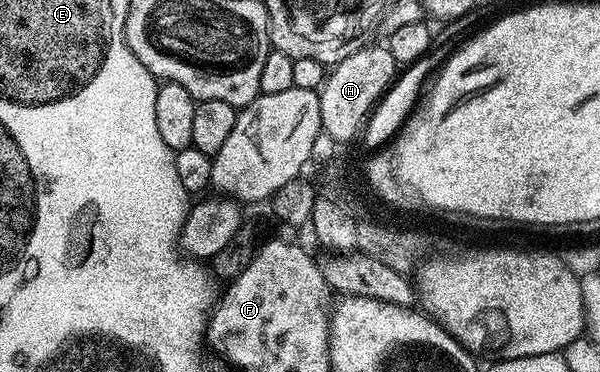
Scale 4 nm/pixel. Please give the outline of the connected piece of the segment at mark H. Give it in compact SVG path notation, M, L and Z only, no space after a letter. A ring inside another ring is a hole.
M385 45L364 46L355 50L327 73L326 81L320 87L318 99L322 128L334 134L334 138L352 138L355 132L366 126L371 111L395 78L396 64L392 60L392 52Z

